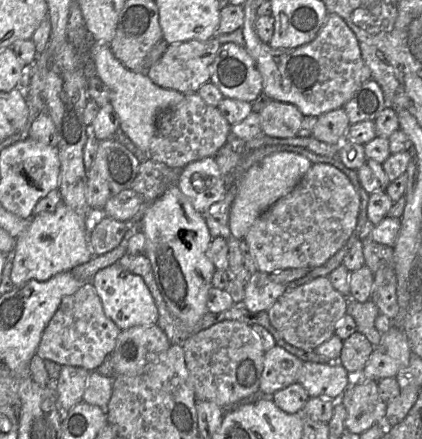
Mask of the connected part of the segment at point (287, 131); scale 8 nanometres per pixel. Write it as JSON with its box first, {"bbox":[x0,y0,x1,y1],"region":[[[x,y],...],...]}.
{"bbox":[259,99,304,139],"region":[[[270,99],[259,117],[263,134],[284,139],[297,136],[304,115],[293,104]]]}

